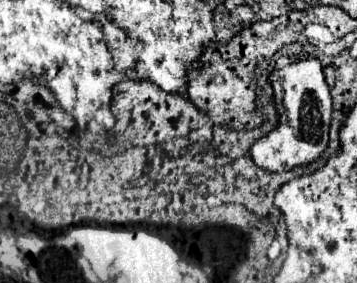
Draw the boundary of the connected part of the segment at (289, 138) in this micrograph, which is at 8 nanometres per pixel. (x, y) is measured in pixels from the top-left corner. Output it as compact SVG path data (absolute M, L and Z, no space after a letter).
M298 53L290 57L288 65L274 69L268 77L274 91L274 107L278 113L278 125L250 147L254 163L266 171L292 169L302 163L312 163L328 145L328 125L332 117L330 91L324 79L322 63L314 55Z

